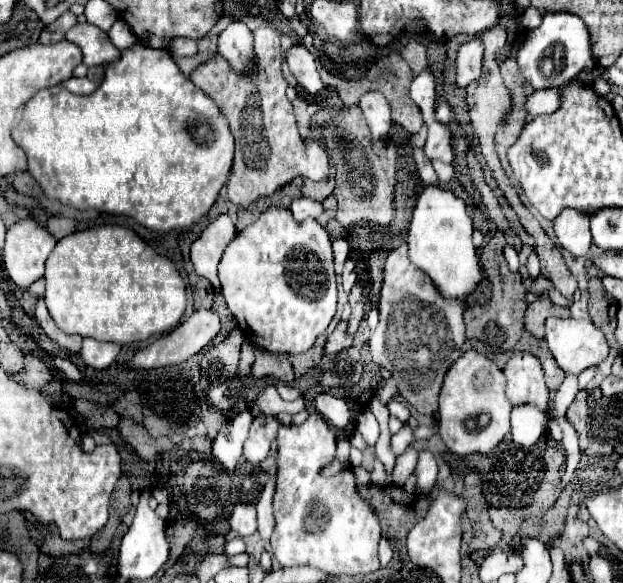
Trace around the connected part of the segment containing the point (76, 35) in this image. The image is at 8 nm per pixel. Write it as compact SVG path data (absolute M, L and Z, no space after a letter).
M77 23L71 31L65 33L65 39L79 45L83 51L83 63L87 67L91 65L109 65L111 61L115 61L121 51L117 47L113 47L113 43L109 41L107 33L103 33L101 29L85 23Z

